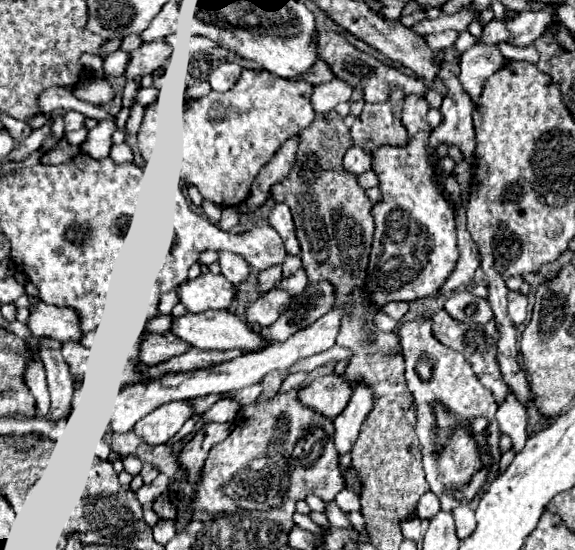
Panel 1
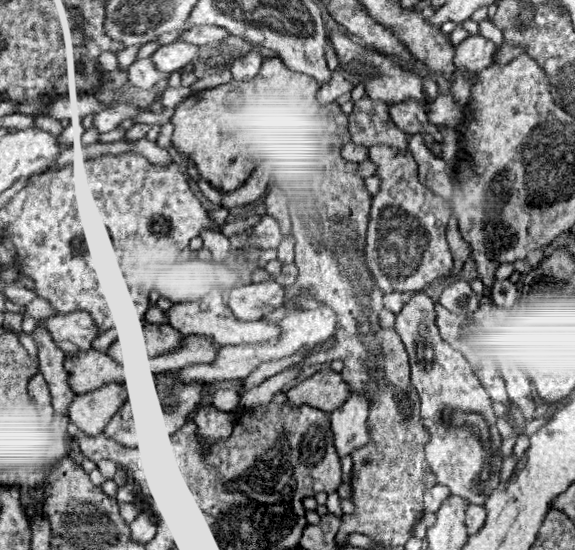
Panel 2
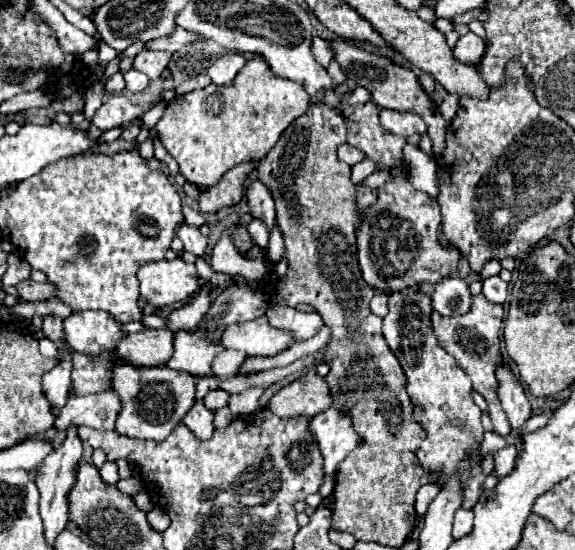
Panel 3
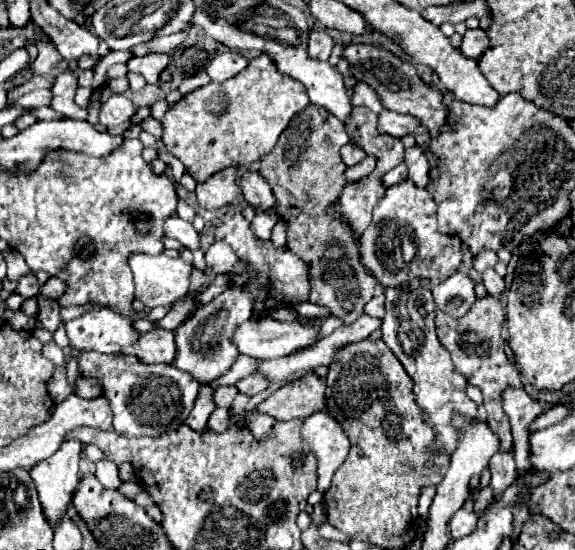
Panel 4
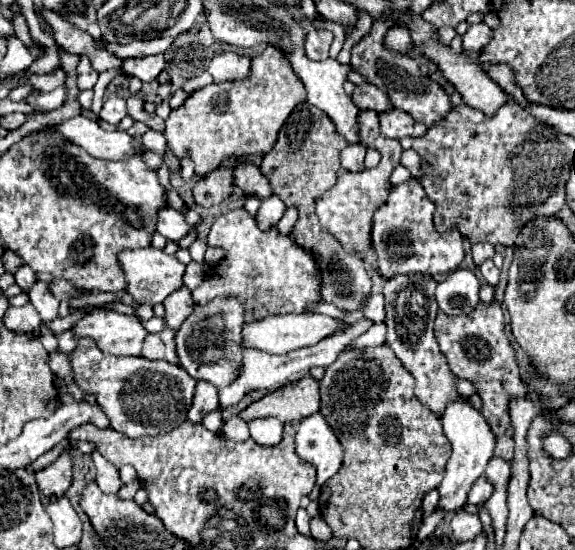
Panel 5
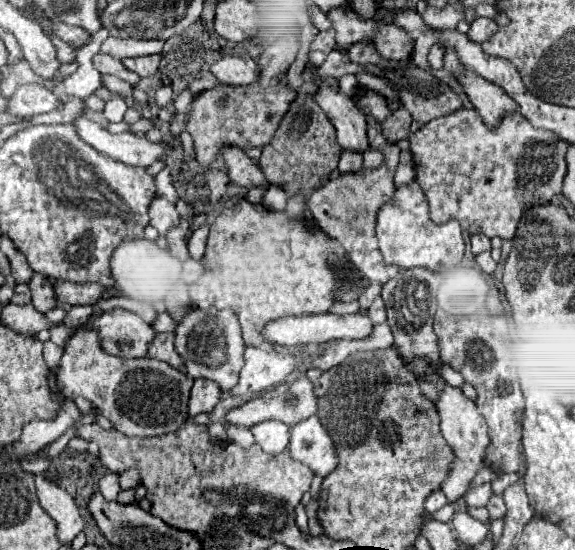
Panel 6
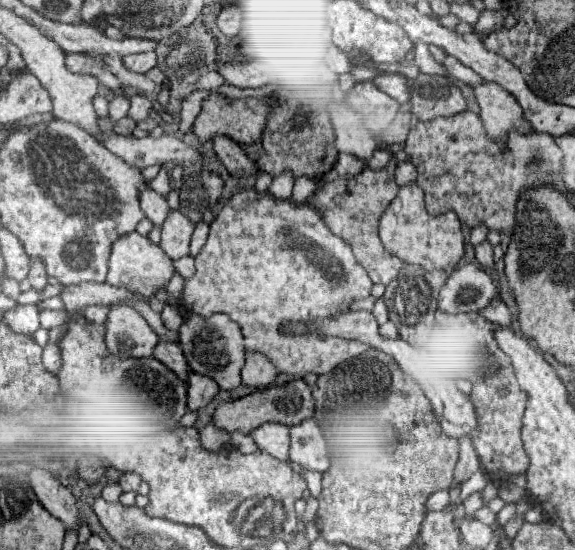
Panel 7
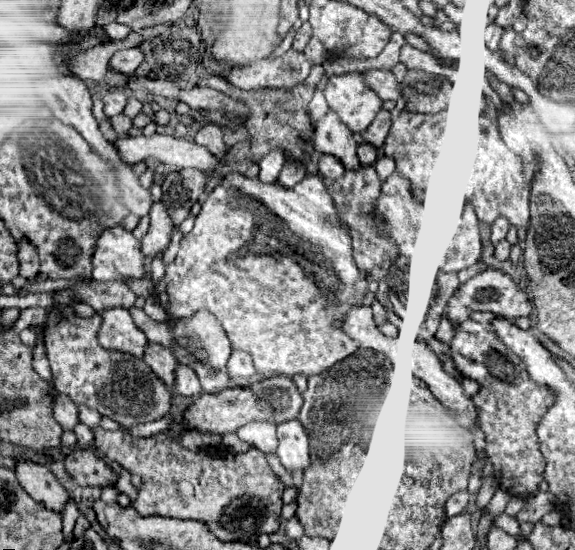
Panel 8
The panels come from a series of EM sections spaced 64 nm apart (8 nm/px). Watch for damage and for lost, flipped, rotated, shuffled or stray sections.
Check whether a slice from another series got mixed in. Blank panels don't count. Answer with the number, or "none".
none

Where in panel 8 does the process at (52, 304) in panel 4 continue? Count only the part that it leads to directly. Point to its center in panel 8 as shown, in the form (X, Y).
(30, 263)

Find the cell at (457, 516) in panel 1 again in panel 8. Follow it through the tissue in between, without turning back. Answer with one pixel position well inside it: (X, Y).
(499, 543)

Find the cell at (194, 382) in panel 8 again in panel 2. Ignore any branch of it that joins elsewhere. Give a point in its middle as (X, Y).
(212, 424)

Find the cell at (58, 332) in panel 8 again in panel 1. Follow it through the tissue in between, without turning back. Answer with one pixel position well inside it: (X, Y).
(160, 427)

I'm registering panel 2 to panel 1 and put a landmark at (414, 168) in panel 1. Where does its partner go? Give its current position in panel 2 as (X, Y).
(405, 161)

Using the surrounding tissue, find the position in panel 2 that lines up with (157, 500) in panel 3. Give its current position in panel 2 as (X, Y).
(141, 505)

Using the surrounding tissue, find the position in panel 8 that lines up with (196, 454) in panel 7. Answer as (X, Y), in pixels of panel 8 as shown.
(187, 452)

